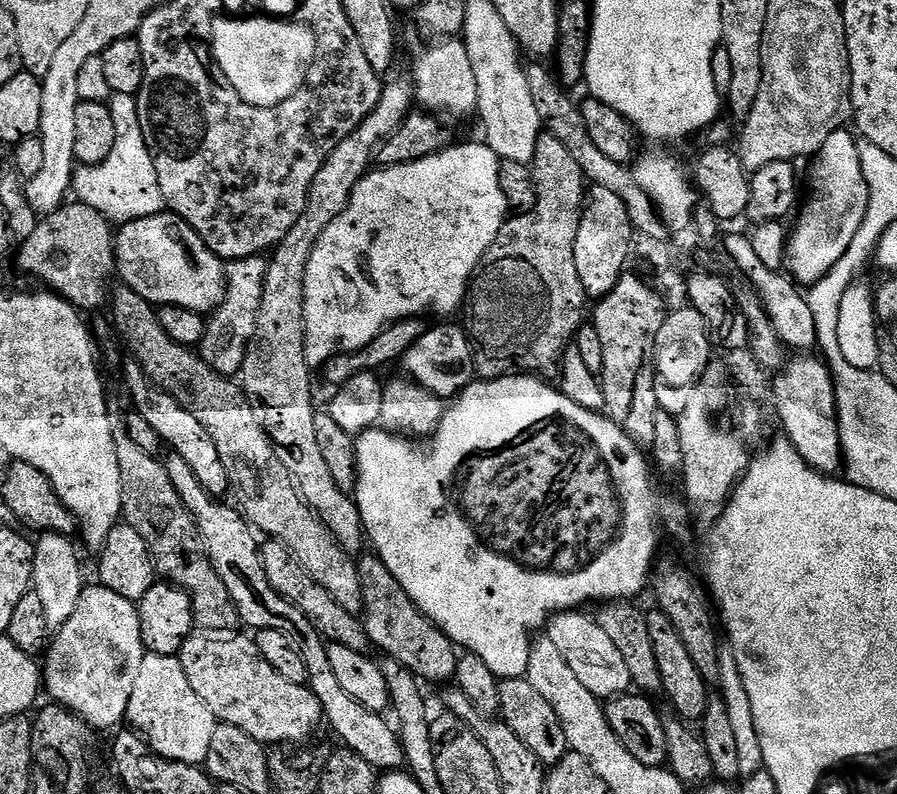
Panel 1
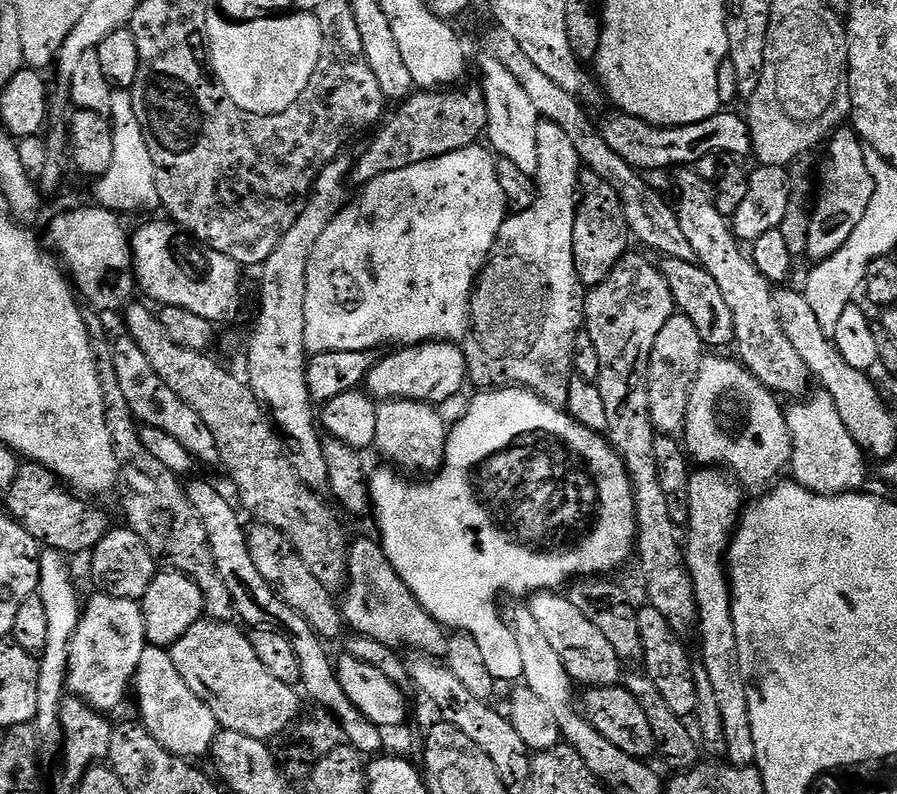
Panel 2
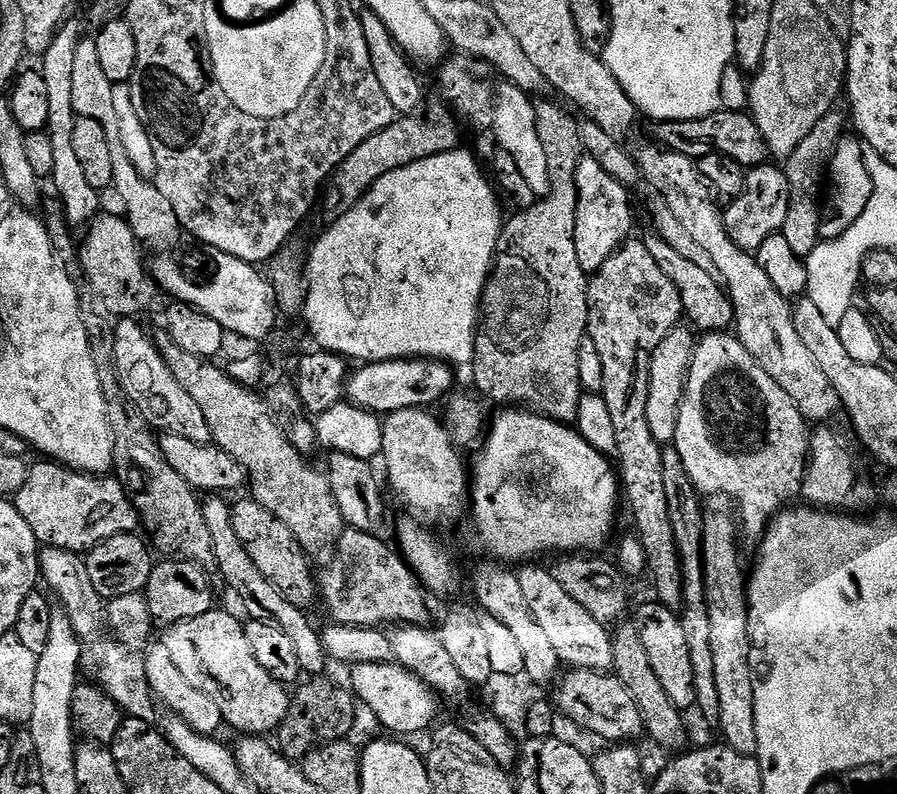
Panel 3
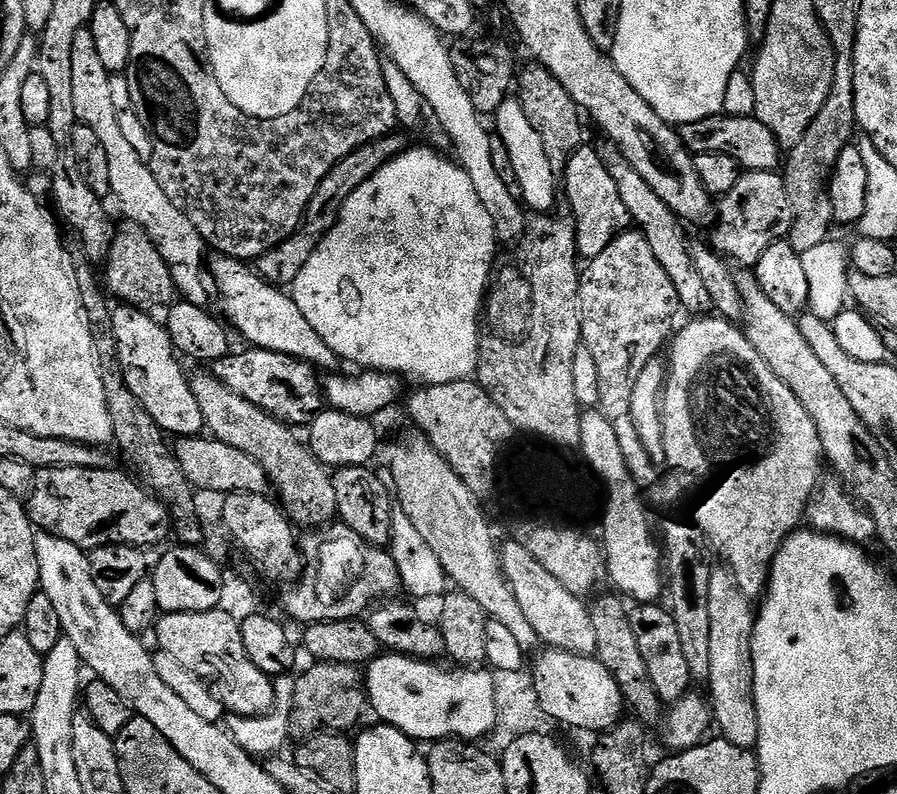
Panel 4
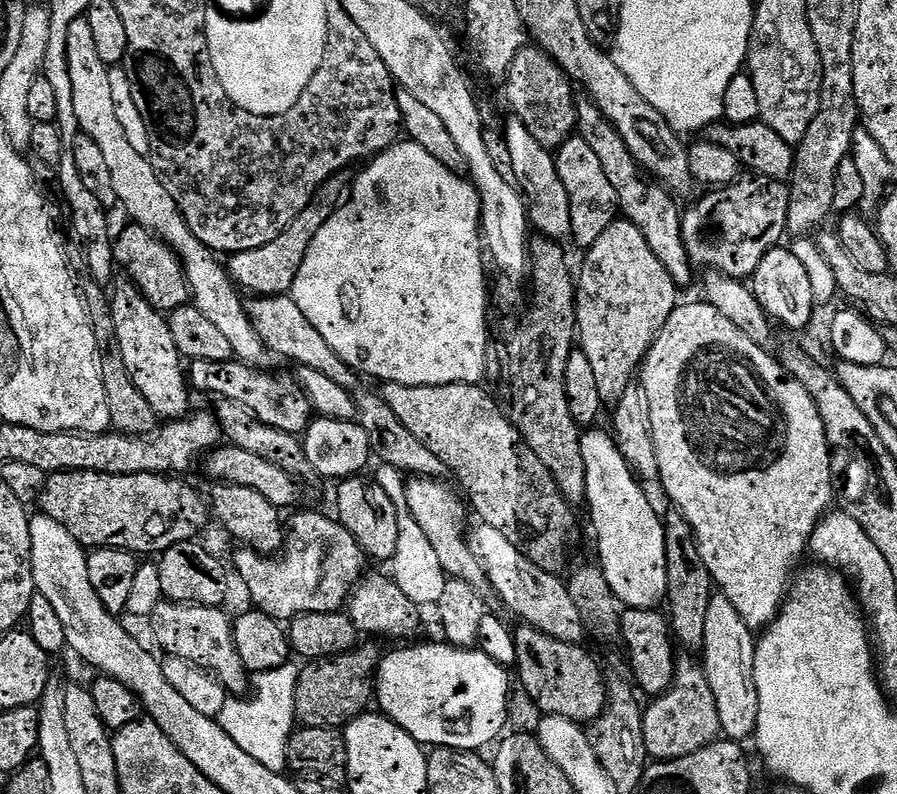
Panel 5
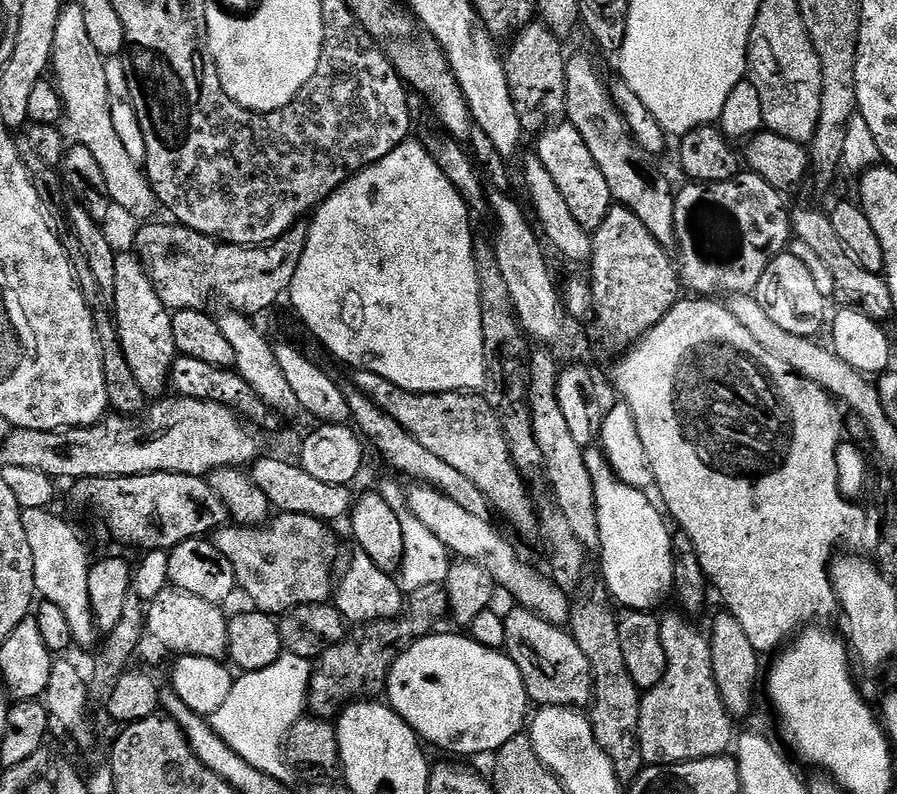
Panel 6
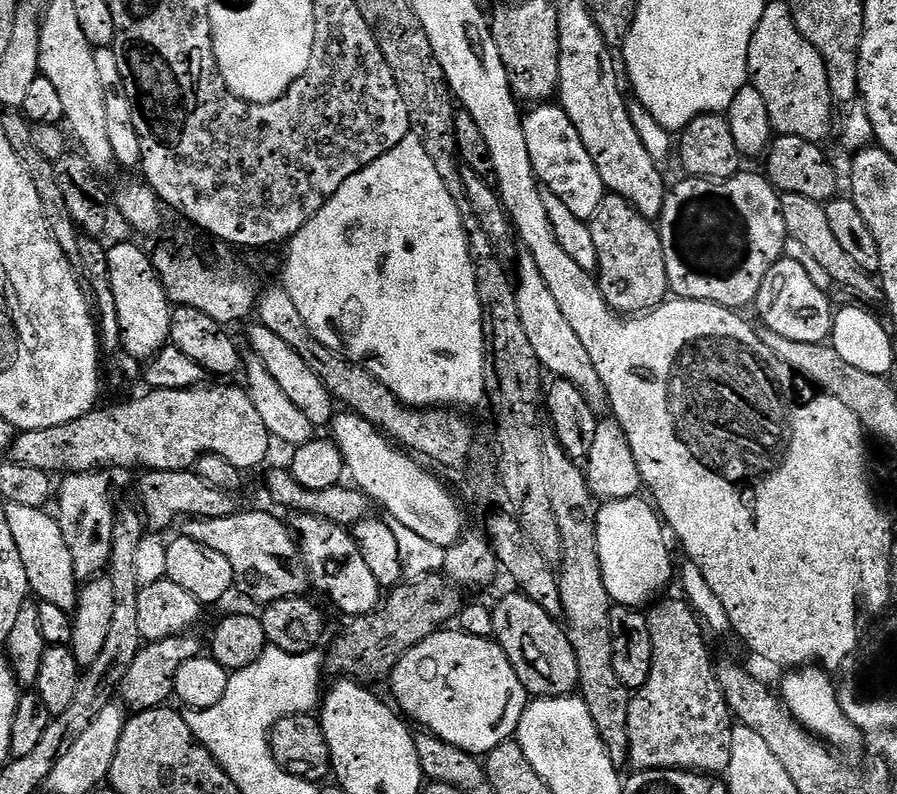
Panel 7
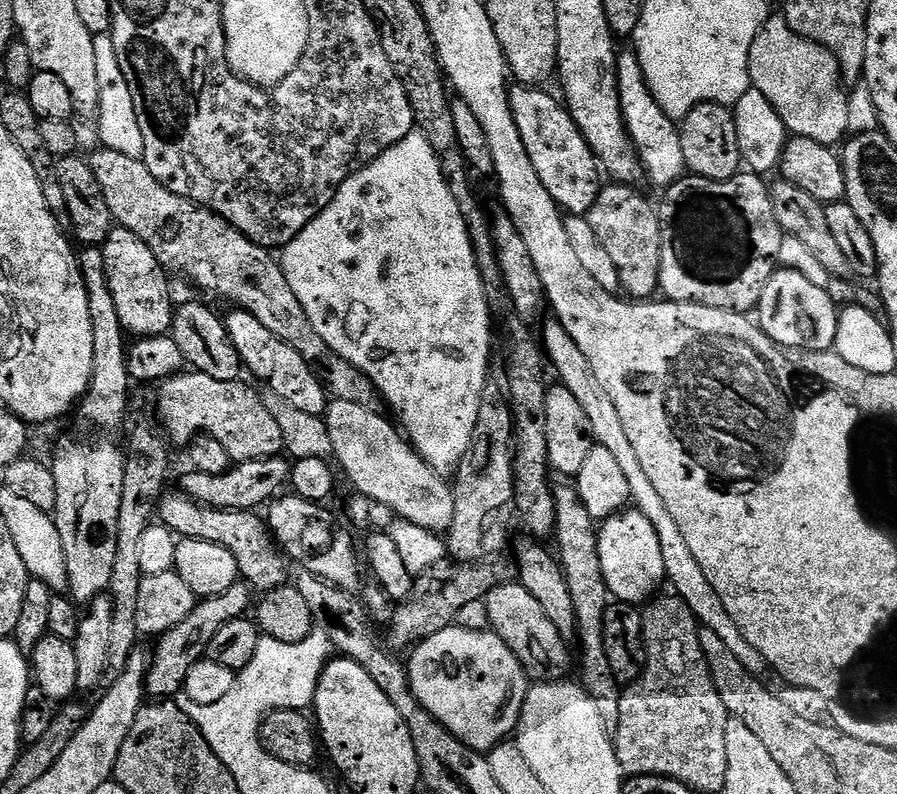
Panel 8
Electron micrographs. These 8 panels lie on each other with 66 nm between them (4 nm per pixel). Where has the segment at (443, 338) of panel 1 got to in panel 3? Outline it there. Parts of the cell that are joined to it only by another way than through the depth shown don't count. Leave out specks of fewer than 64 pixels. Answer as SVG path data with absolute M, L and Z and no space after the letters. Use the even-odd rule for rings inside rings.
M378 360L357 368L360 369L357 372L355 369L348 378L347 399L381 418L398 410L431 409L431 404L443 401L453 391L453 369L443 360Z

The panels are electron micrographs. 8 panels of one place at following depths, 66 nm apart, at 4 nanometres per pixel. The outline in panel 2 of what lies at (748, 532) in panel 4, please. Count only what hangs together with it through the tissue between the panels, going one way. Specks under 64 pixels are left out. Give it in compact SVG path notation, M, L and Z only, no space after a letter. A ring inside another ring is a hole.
M724 354L709 355L691 390L687 420L682 429L687 455L696 464L700 463L697 465L719 466L734 474L745 489L764 490L775 485L783 477L780 475L789 471L792 462L790 426L785 405L779 402L777 393L761 384L739 359L727 360Z

